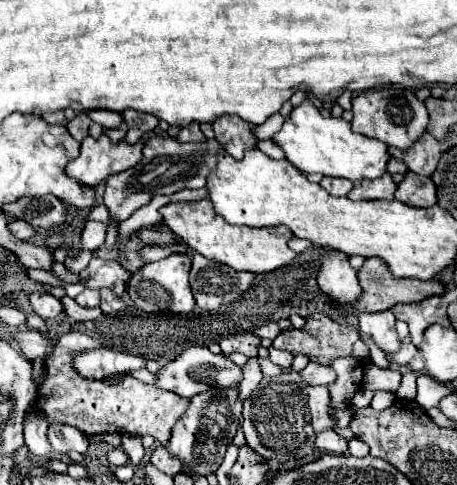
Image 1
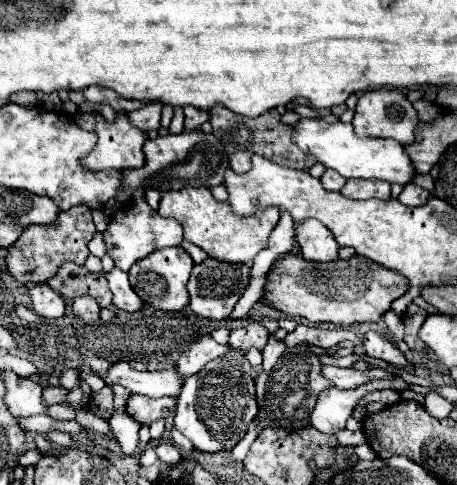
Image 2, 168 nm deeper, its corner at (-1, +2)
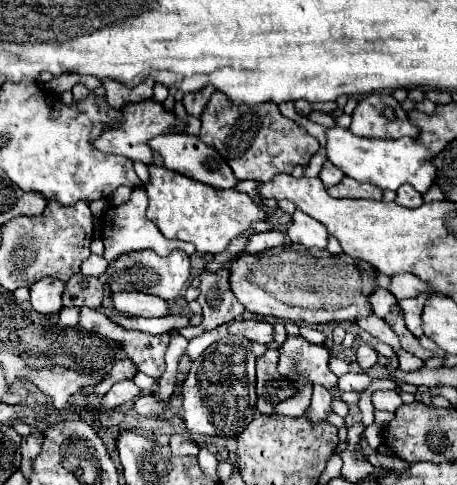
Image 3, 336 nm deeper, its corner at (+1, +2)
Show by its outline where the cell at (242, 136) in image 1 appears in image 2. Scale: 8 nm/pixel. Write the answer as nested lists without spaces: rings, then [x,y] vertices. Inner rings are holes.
[[[215,104],[211,108],[211,126],[213,126],[213,136],[221,140],[229,162],[231,162],[231,170],[235,174],[245,174],[251,170],[251,156],[259,154],[265,156],[269,160],[273,160],[275,164],[287,166],[287,168],[297,168],[297,170],[309,170],[315,164],[315,158],[307,152],[301,152],[295,142],[291,140],[293,136],[293,126],[287,126],[281,122],[281,114],[273,108],[257,118],[245,118],[239,116],[227,108],[223,108],[223,104]]]

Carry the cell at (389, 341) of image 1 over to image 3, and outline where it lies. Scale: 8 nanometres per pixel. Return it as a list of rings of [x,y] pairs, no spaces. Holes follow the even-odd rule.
[[[361,344],[361,346],[357,348],[357,362],[359,362],[361,368],[367,368],[367,370],[369,370],[371,366],[377,364],[377,358],[379,358],[379,354],[377,354],[377,350],[375,350],[373,346]]]

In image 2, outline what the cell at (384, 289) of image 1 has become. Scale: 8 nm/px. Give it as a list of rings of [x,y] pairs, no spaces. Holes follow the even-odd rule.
[[[287,254],[279,258],[267,272],[263,304],[275,308],[291,318],[305,318],[313,324],[333,322],[337,326],[379,322],[381,316],[391,308],[393,300],[407,292],[407,280],[397,272],[391,272],[371,260],[357,260],[347,266],[313,264],[303,256]]]

